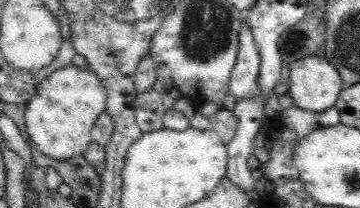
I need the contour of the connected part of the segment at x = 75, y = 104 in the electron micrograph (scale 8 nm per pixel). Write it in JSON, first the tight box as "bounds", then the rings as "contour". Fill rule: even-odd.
{"bounds":[24,66,106,161],"contour":[[[70,66],[58,69],[53,71],[51,74],[47,76],[45,80],[43,80],[40,85],[36,89],[36,93],[30,97],[30,99],[25,104],[25,111],[24,111],[24,127],[26,133],[28,133],[28,138],[32,140],[32,143],[34,143],[34,148],[42,154],[42,156],[46,156],[50,158],[51,160],[58,160],[58,161],[64,161],[69,160],[73,157],[82,156],[84,151],[86,151],[86,148],[88,147],[88,144],[91,142],[90,139],[90,131],[92,131],[92,128],[94,127],[94,124],[96,123],[96,119],[98,119],[98,115],[100,113],[104,112],[104,107],[106,105],[106,90],[104,90],[104,86],[100,84],[100,80],[94,74],[90,71],[82,70],[81,68],[78,68],[76,66]]]}

